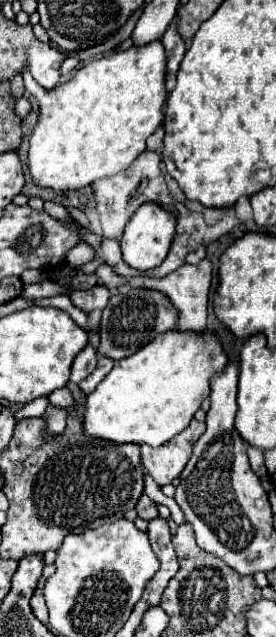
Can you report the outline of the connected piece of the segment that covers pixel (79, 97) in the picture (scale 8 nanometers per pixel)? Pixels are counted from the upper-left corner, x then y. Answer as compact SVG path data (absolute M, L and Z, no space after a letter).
M152 41L144 47L130 47L126 51L112 53L110 57L82 65L70 81L50 91L40 87L28 69L24 71L25 90L36 97L40 105L38 123L30 137L28 171L38 187L54 191L72 191L86 187L102 177L112 177L130 167L132 161L146 149L148 135L162 123L162 107L166 101L166 53L160 41Z

